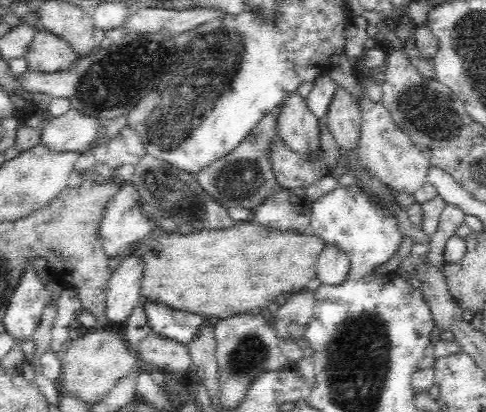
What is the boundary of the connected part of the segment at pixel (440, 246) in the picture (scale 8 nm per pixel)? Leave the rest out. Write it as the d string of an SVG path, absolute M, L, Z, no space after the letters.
M447 204L441 211L437 230L431 236L432 246L428 253L431 257L431 261L435 263L435 266L446 264L442 260L442 253L445 250L445 244L449 241L455 233L455 230L463 224L464 216L466 214L454 204Z

